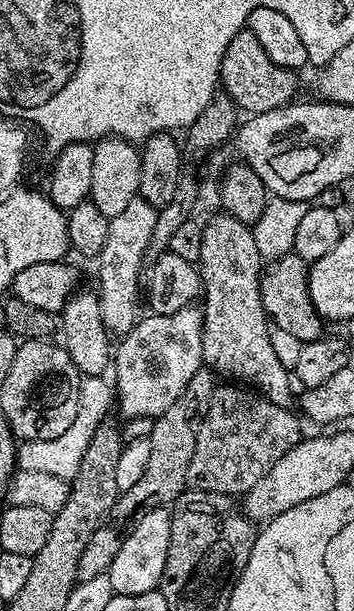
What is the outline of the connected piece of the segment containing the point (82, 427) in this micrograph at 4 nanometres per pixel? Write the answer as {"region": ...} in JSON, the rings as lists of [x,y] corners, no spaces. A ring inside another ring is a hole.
{"region":[[[83,376],[80,383],[80,403],[76,411],[76,419],[72,419],[72,427],[68,427],[64,441],[59,439],[56,441],[21,442],[16,451],[17,466],[23,471],[44,472],[65,481],[73,480],[76,471],[79,470],[80,461],[83,459],[84,451],[87,450],[89,440],[95,434],[96,427],[102,424],[107,416],[106,408],[109,407],[110,403],[112,405],[115,399],[116,385],[109,376]],[[63,444],[66,444],[64,452],[62,452]]]}

